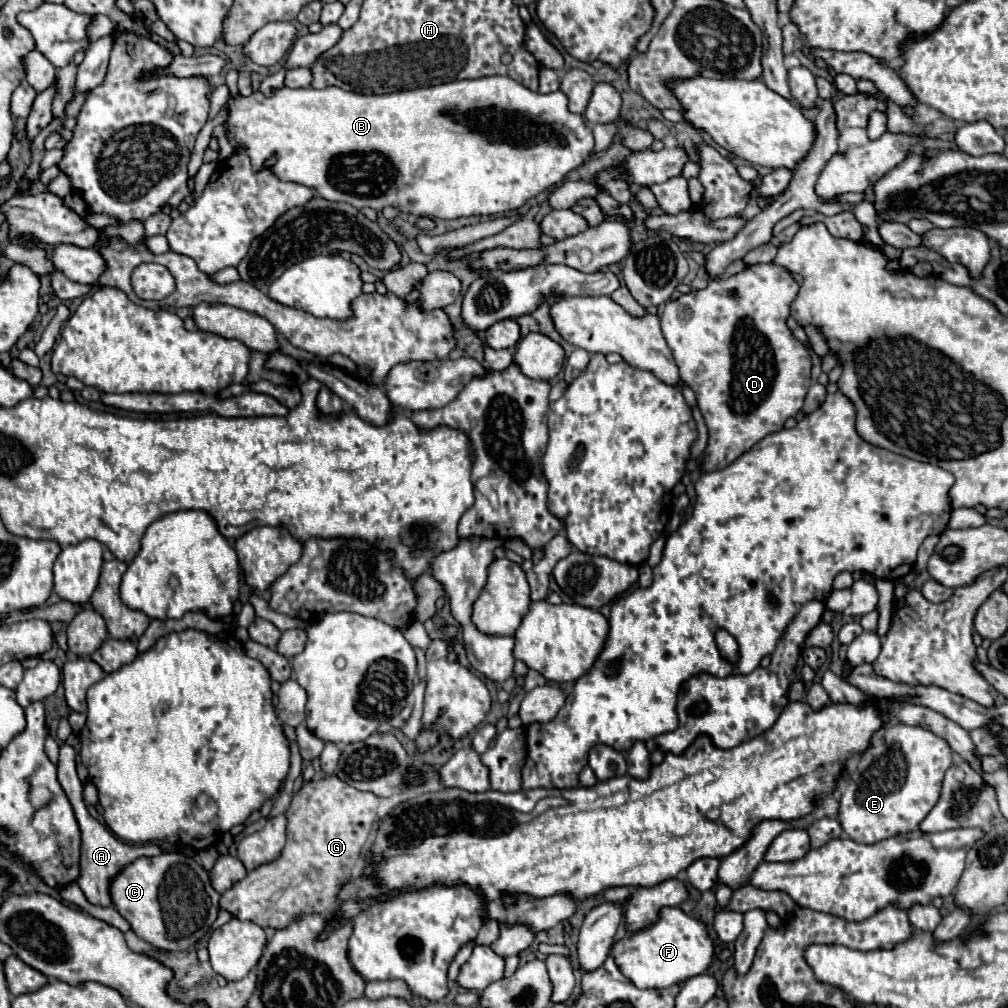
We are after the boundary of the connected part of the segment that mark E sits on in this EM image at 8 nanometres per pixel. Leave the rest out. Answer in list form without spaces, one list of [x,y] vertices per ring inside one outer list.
[[[883,722],[873,734],[869,748],[861,754],[857,770],[841,796],[839,822],[845,834],[859,844],[875,844],[883,838],[917,830],[941,794],[953,750],[941,736],[901,722]]]

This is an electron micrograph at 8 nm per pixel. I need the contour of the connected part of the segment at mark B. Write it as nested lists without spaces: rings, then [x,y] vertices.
[[[485,76],[477,80],[455,80],[439,86],[429,88],[413,88],[393,94],[357,94],[349,90],[341,90],[337,86],[329,86],[323,90],[315,88],[297,88],[291,90],[287,86],[273,90],[271,96],[263,92],[253,92],[251,96],[229,96],[227,104],[223,106],[227,112],[225,120],[225,136],[231,144],[243,146],[243,152],[251,158],[253,172],[261,172],[265,162],[271,156],[277,156],[271,172],[275,178],[283,182],[295,182],[307,188],[313,188],[325,200],[347,202],[355,208],[373,208],[383,210],[385,206],[395,206],[401,212],[415,214],[415,216],[435,216],[435,218],[461,218],[461,216],[481,216],[481,214],[507,214],[521,208],[529,198],[535,198],[539,192],[551,188],[553,184],[561,182],[563,176],[575,168],[579,168],[593,152],[593,132],[583,120],[581,114],[571,114],[567,108],[567,96],[557,90],[551,94],[531,92],[529,88],[521,86],[519,82],[511,80],[509,76]]]

